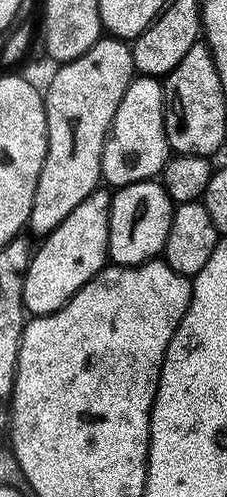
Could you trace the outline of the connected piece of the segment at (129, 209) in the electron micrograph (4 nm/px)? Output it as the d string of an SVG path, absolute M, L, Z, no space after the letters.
M154 179L135 183L113 193L111 227L109 228L109 260L114 265L146 265L162 256L171 235L175 206L164 184Z

